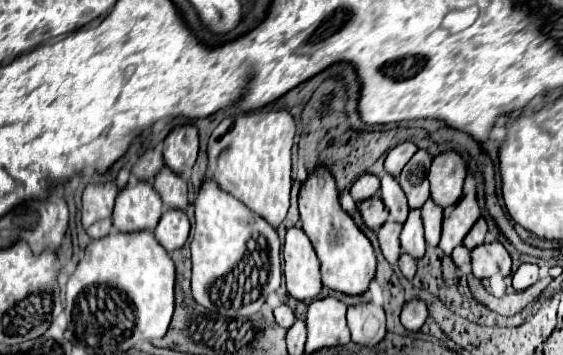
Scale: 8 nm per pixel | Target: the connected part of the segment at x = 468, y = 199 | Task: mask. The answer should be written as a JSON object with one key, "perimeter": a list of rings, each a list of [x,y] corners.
{"perimeter":[[[467,177],[463,185],[461,199],[443,211],[443,231],[439,247],[445,255],[451,255],[451,251],[461,245],[463,237],[469,233],[469,229],[475,225],[475,221],[481,217],[479,205],[477,205],[477,191],[475,191],[475,179]]]}

